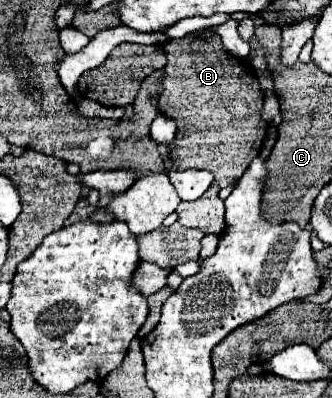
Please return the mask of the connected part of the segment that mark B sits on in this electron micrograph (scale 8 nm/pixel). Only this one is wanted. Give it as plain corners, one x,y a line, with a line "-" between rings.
211,33
207,37
187,35
183,39
173,39
163,45
163,51
167,55
165,65
165,79
163,79
163,93
159,97
159,113
167,119
173,119
177,123
175,139
171,141
171,157
177,165
177,169
207,169
215,175
213,185
219,189
235,183
251,159
255,159
261,153
261,145
267,133
267,121
261,119
263,109
263,93
253,81
253,67
241,65
243,61
229,55
223,45
221,37
217,33

